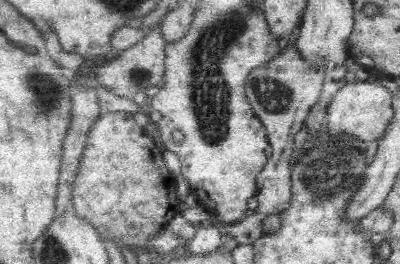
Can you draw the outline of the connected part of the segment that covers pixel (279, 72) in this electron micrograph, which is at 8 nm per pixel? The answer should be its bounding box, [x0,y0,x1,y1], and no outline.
[225,44,330,246]

